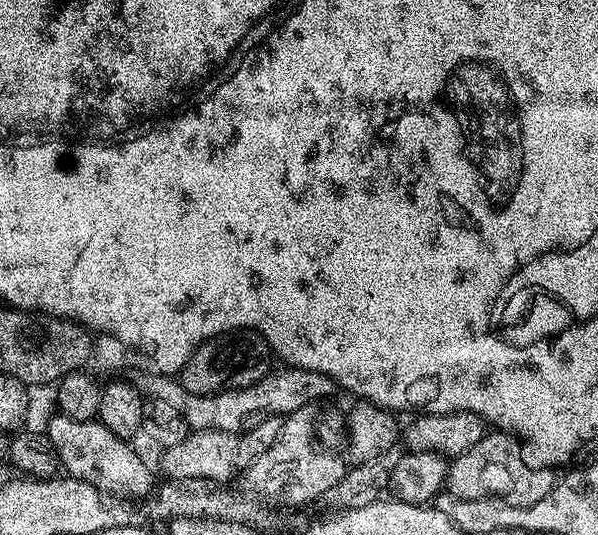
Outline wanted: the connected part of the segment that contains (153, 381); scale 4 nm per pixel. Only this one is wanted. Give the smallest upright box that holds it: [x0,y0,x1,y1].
[144,365,336,433]

